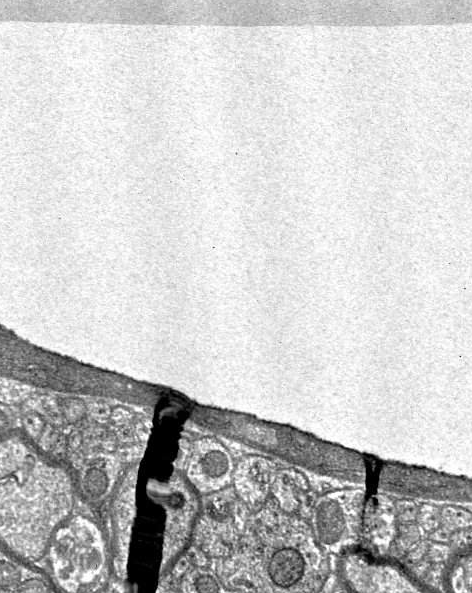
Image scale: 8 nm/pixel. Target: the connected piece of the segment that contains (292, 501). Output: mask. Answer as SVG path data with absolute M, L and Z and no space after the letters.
M279 468L270 487L273 497L281 510L295 514L303 495L310 489L306 478L291 468Z

